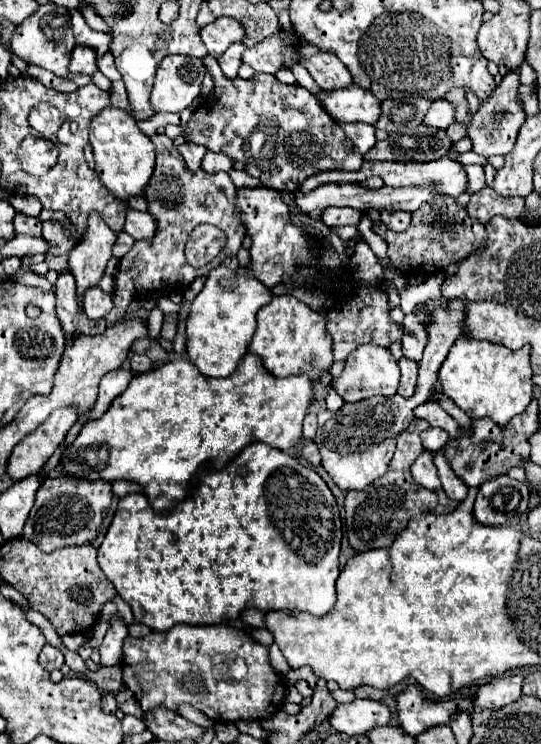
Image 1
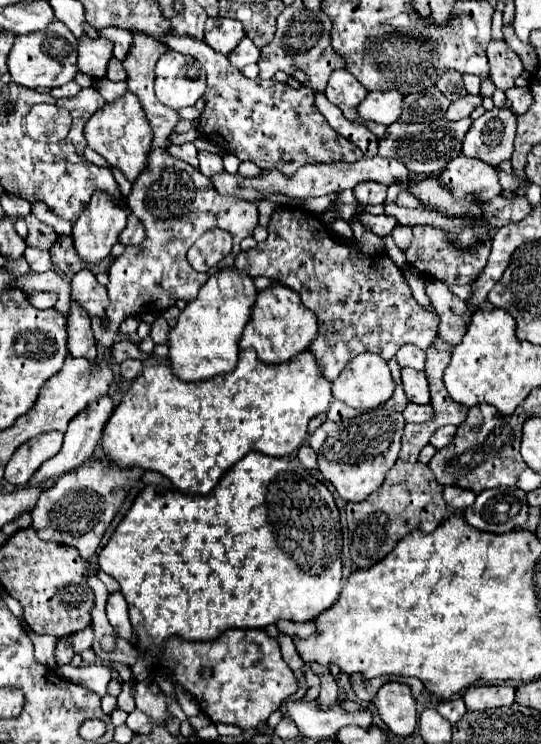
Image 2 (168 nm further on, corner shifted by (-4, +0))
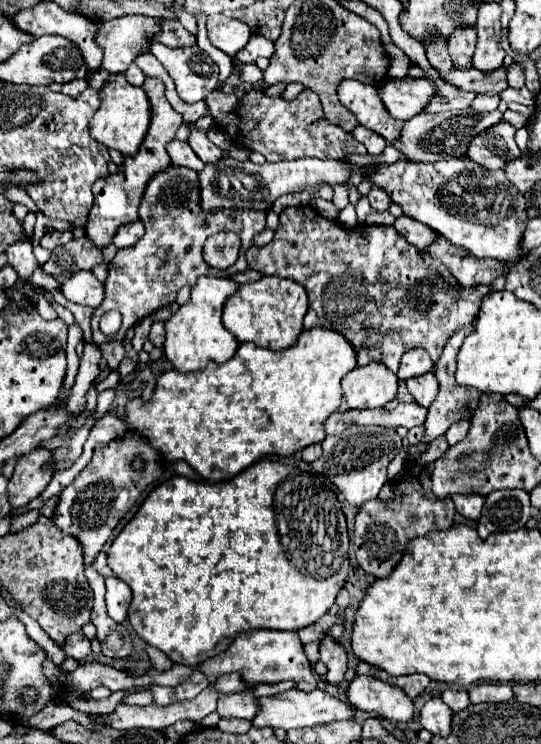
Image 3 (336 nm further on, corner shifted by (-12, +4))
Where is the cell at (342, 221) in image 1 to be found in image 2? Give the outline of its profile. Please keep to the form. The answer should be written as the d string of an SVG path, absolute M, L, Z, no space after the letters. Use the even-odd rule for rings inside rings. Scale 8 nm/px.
M362 212L362 214L356 214L356 216L358 216L358 220L362 222L362 226L364 226L366 230L370 230L370 232L374 232L374 234L378 234L378 236L388 236L388 234L394 230L394 226L398 224L394 216L386 216L386 214L372 216L372 214Z

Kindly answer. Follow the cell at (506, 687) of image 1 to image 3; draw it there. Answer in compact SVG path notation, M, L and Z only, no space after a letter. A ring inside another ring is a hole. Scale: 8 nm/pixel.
M478 684L478 686L472 686L468 690L470 694L470 702L472 704L480 704L480 702L506 702L506 700L512 700L514 694L512 694L512 686L510 684Z

